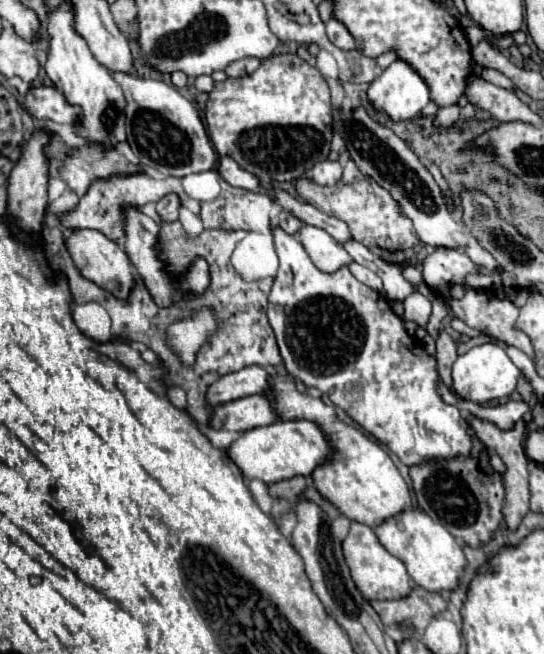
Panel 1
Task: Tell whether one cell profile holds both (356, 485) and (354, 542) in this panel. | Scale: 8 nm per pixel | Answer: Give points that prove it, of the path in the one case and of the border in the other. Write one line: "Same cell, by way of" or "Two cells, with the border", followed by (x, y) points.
Two cells, with the border (350, 522), (361, 522), (362, 524), (366, 524), (366, 526), (370, 526), (370, 528), (373, 529)

